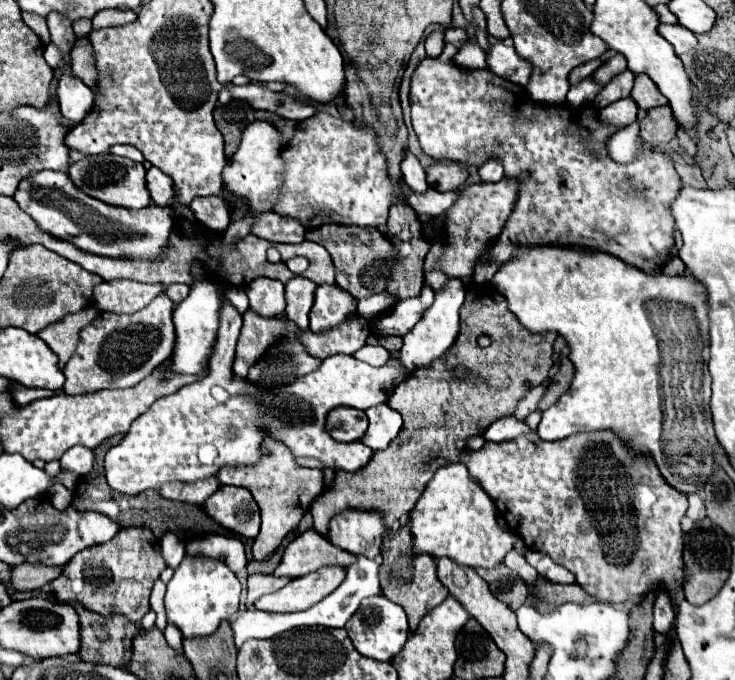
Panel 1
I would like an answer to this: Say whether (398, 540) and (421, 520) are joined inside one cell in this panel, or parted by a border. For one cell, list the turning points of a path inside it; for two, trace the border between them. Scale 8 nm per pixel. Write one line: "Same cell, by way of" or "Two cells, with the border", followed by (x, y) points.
Two cells, with the border (407, 521), (411, 528), (412, 551), (419, 554), (429, 553), (433, 558), (436, 559)

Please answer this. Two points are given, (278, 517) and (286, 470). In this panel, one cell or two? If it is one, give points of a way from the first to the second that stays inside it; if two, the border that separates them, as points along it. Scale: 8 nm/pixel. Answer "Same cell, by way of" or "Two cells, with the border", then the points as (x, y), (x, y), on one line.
Same cell, by way of (275, 505)

